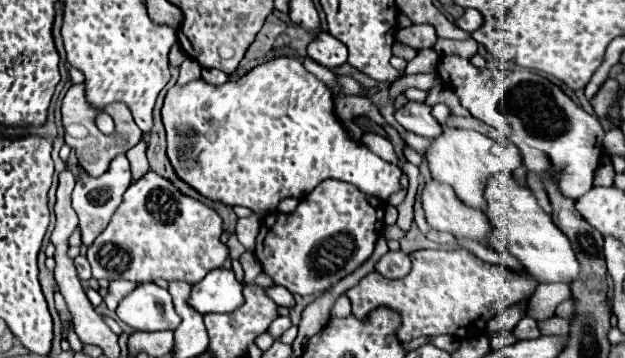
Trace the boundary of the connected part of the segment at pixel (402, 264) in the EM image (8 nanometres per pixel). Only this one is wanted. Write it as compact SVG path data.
M387 252L375 262L375 272L379 272L389 280L407 276L409 270L411 270L411 262L409 262L409 256L403 252Z

